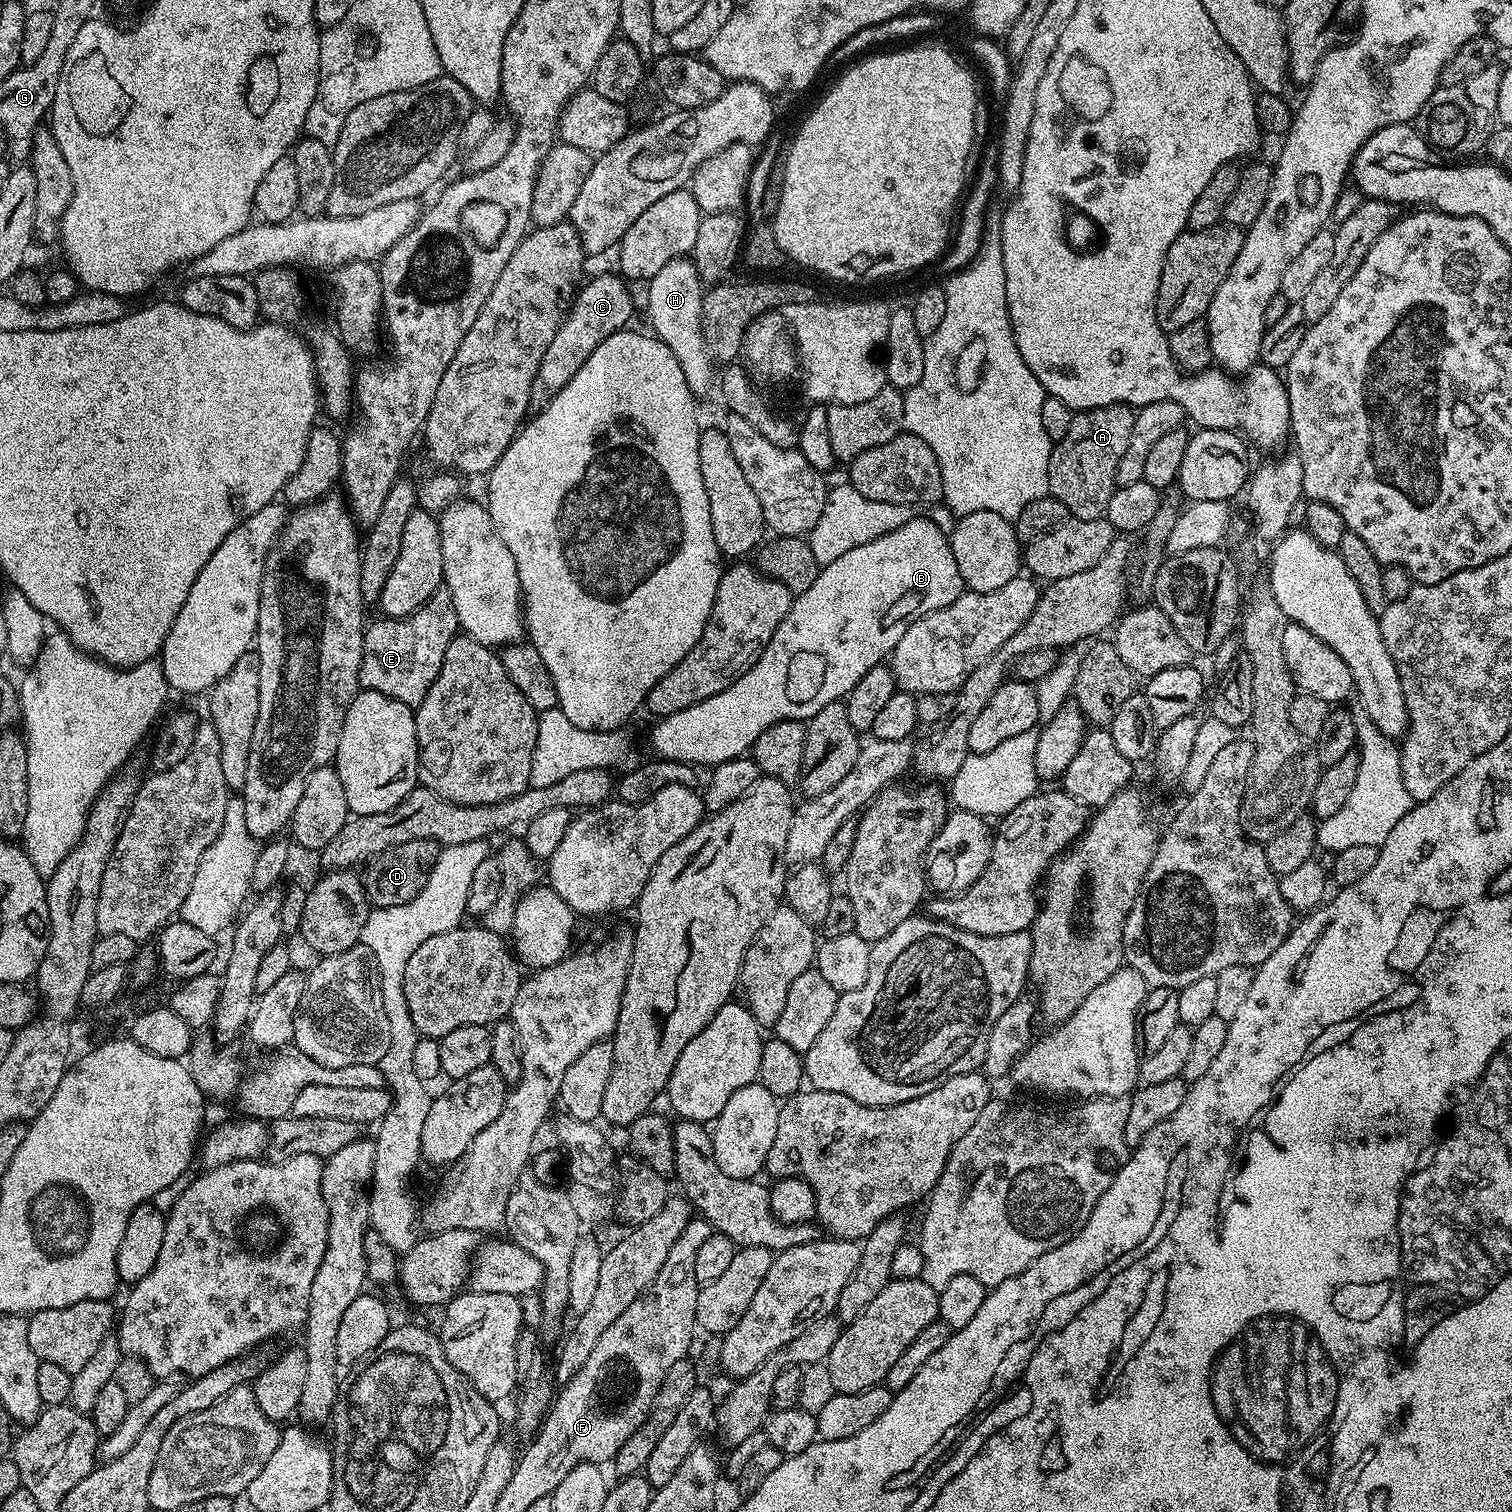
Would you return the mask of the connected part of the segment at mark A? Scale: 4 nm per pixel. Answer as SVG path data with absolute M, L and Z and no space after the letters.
M1127 404L1086 408L1073 415L1066 438L1055 441L1048 467L1048 491L1066 506L1069 517L1099 520L1107 513L1110 498L1117 489L1118 462L1126 454L1135 417L1135 411Z

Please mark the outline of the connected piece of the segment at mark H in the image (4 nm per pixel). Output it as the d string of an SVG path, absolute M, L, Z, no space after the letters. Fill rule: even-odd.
M681 258L673 260L652 279L647 281L648 288L648 320L652 323L651 331L657 340L662 341L678 358L678 366L682 366L682 374L686 374L686 386L690 386L693 396L703 398L708 391L714 388L714 361L704 341L702 330L702 302L705 289L696 267L691 259Z

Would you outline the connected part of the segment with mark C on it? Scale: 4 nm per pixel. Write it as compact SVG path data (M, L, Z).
M604 272L593 280L585 279L576 301L573 304L571 301L570 307L563 313L554 339L550 342L550 346L546 346L546 354L542 354L538 374L534 374L534 384L530 386L529 405L533 409L546 407L559 394L562 386L566 386L566 382L570 382L570 378L574 378L574 374L582 370L582 362L586 362L586 358L590 358L590 354L594 354L594 350L598 350L598 346L606 342L606 338L629 327L628 319L632 316L632 296L628 293L629 285L625 277L620 274L615 275L611 276L610 273Z

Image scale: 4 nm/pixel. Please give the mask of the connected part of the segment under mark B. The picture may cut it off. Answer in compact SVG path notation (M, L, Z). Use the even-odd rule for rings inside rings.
M916 516L913 520L908 521L905 519L898 526L898 530L890 530L890 534L882 534L878 538L874 538L874 542L866 542L866 546L854 546L854 550L842 554L842 558L834 558L834 562L823 565L818 578L814 578L814 586L810 586L810 590L799 593L793 599L790 614L786 614L786 618L782 618L782 626L778 626L778 630L774 630L774 638L770 638L770 642L764 647L762 654L754 662L754 666L750 670L746 670L746 674L742 674L730 687L722 690L722 694L714 694L686 710L678 710L678 714L670 714L657 723L660 725L652 732L652 744L656 747L655 755L666 760L681 760L697 766L703 766L703 764L715 766L724 764L728 760L741 759L751 749L752 743L770 726L783 720L807 722L814 714L818 714L818 710L822 710L822 706L843 701L849 690L858 682L858 678L862 678L862 674L866 674L866 670L870 670L876 664L885 663L886 658L891 657L894 646L898 646L902 634L906 634L906 630L910 630L913 622L934 610L950 606L950 602L957 600L965 590L962 575L959 574L958 565L954 558L954 550L951 549L949 533L943 532L934 521L927 520L924 516Z

